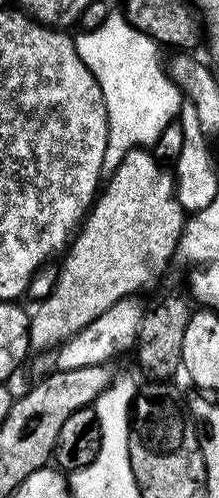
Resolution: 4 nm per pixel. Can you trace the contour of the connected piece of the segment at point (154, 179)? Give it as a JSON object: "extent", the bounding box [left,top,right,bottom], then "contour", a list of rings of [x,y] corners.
{"extent":[30,148,185,347],"contour":[[[145,148],[133,149],[123,157],[120,165],[112,169],[108,184],[106,181],[70,243],[70,252],[61,272],[65,279],[64,294],[47,299],[37,312],[32,313],[30,334],[34,347],[47,347],[63,326],[69,332],[82,330],[115,303],[131,297],[129,295],[147,285],[152,276],[166,268],[175,248],[178,249],[185,225],[185,211],[176,197],[174,175],[163,170],[159,166],[160,161],[149,153]]]}

